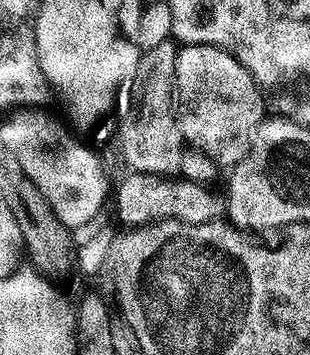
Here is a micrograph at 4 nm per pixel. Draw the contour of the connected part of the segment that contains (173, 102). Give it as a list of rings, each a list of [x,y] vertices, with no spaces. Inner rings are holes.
[[[171,38],[145,50],[139,59],[139,67],[132,78],[132,86],[138,95],[134,125],[122,125],[108,143],[109,153],[122,161],[128,169],[150,172],[161,177],[177,174],[184,156],[184,125],[180,121],[180,97],[177,92],[177,55],[179,46]]]

